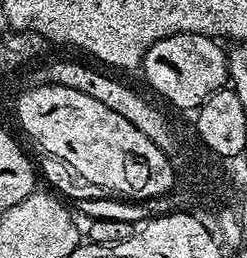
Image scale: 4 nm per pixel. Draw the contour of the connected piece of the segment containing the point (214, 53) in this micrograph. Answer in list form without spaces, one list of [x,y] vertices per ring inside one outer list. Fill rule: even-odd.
[[[188,31],[182,35],[163,37],[147,49],[141,58],[140,74],[145,74],[147,82],[157,95],[162,95],[173,107],[192,112],[207,101],[215,92],[222,90],[230,82],[229,56],[226,48],[216,38],[196,35]]]

